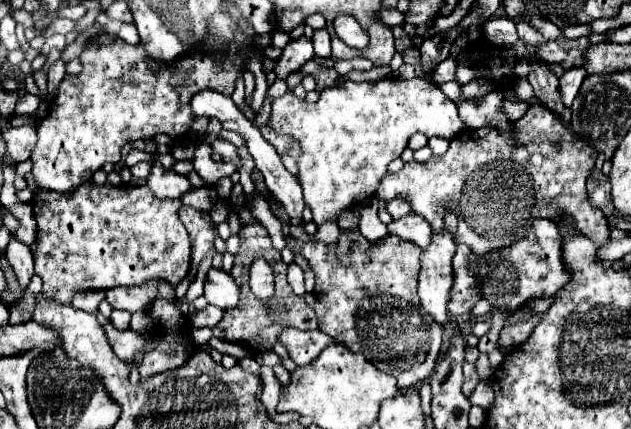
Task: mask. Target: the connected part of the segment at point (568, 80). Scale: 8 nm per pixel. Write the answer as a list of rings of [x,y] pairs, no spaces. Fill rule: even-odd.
[[[573,67],[573,69],[569,69],[569,71],[559,79],[561,101],[563,101],[565,107],[571,107],[573,99],[575,99],[577,93],[579,93],[579,87],[581,87],[585,75],[587,75],[587,73],[583,71],[583,67]]]

